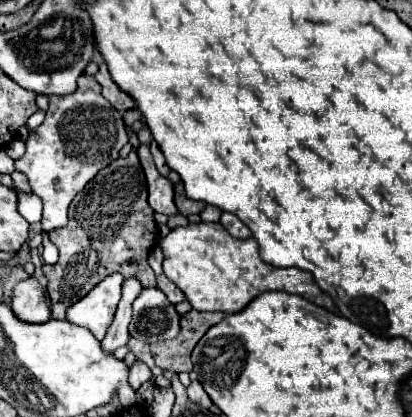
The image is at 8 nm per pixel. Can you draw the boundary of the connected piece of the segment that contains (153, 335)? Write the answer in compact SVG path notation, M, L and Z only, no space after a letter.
M143 289L133 301L129 333L145 343L173 339L179 335L179 313L159 289Z

